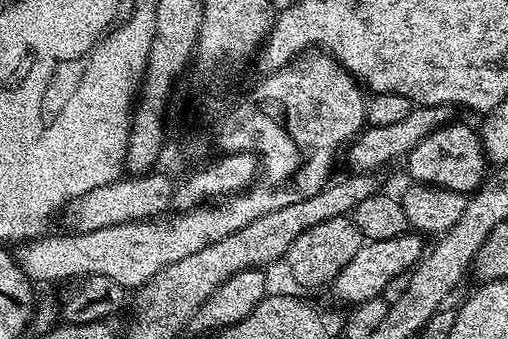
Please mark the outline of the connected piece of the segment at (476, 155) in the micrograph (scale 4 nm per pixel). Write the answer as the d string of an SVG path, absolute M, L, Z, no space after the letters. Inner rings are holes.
M458 120L435 130L417 148L407 153L405 159L407 170L411 173L410 181L425 186L435 186L439 190L452 190L457 194L468 196L478 190L489 170L487 155L483 152L483 141L479 139L478 129L466 126Z

